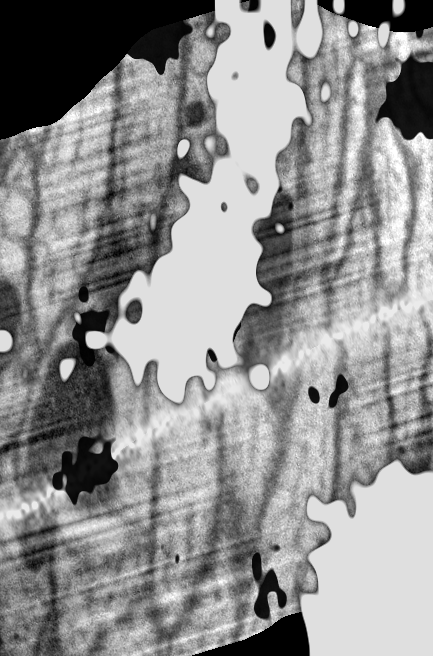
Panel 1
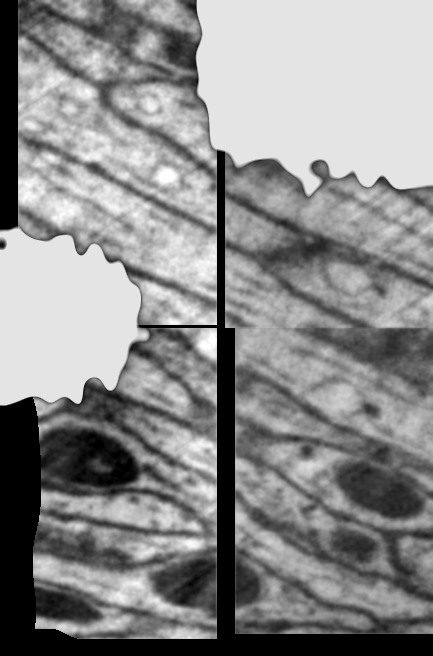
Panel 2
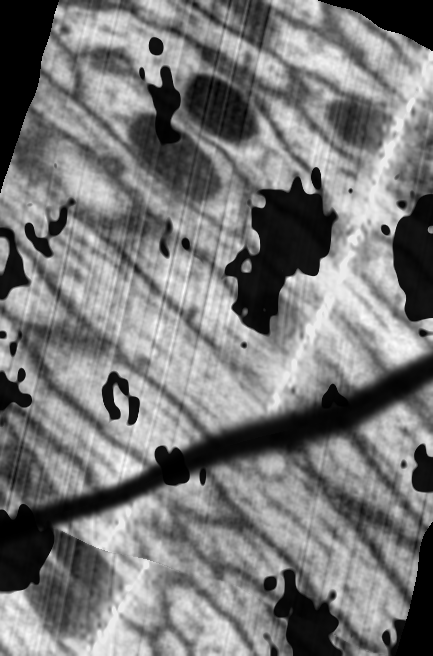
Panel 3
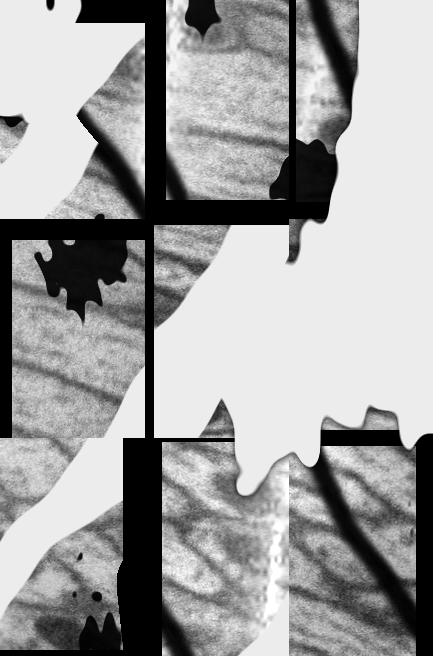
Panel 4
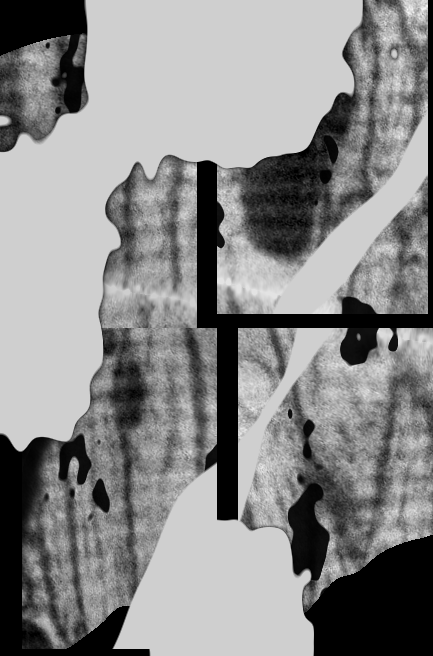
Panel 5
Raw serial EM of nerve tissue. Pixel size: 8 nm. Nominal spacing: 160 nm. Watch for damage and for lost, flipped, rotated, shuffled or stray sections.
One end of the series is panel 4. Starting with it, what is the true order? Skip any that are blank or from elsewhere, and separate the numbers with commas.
4, 3, 2, 5, 1

